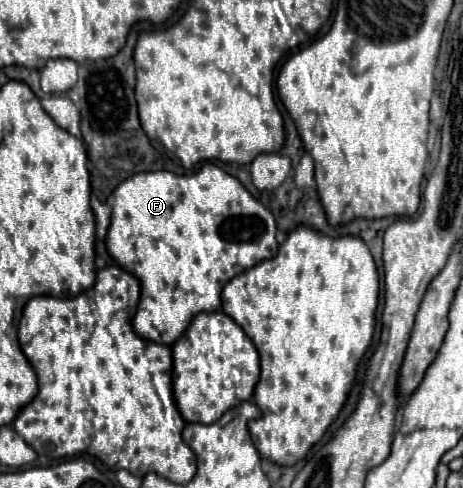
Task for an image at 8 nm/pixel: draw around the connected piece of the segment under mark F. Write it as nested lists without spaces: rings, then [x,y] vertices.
[[[203,164],[193,176],[175,176],[171,172],[139,172],[127,178],[107,198],[111,206],[111,226],[106,236],[106,247],[112,259],[135,274],[141,282],[141,300],[133,318],[133,330],[143,340],[171,346],[187,328],[187,320],[195,312],[215,312],[221,308],[221,290],[227,280],[245,272],[247,268],[275,258],[275,218],[257,202],[245,186],[225,174],[215,164]]]

